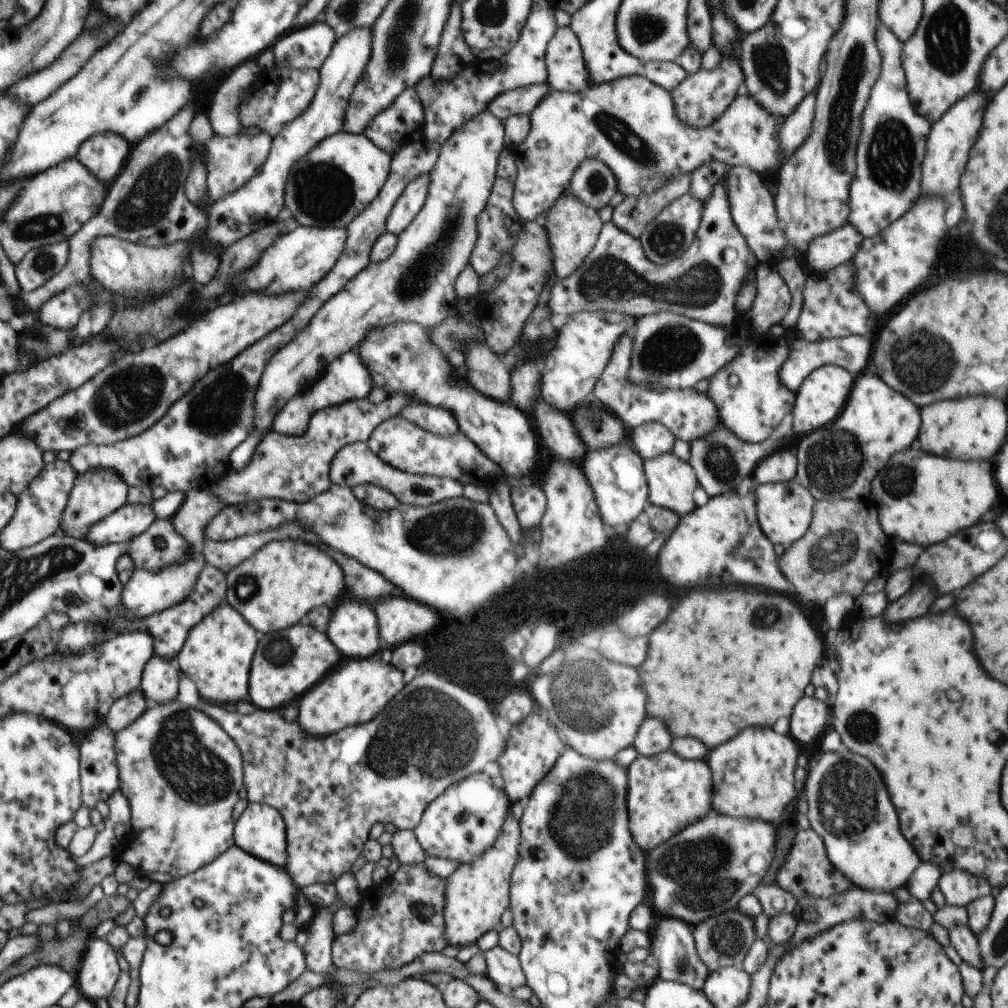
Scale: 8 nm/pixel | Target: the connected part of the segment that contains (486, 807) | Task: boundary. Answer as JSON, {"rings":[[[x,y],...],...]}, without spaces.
{"rings":[[[487,773],[472,774],[435,798],[413,831],[426,856],[452,860],[458,866],[469,865],[496,844],[506,816],[511,814],[511,805],[505,791],[494,785]]]}

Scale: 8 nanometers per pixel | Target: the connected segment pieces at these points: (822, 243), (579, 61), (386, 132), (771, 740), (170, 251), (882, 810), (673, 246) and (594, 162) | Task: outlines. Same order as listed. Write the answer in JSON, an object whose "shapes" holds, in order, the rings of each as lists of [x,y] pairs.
{"shapes":[[[[846,224],[836,232],[830,232],[826,236],[812,240],[812,244],[808,244],[806,260],[816,272],[832,274],[837,266],[851,260],[860,250],[862,239],[863,236],[856,228]]],[[[570,26],[558,27],[545,50],[547,83],[557,91],[579,93],[590,85],[590,72],[578,37]]],[[[415,87],[403,90],[382,112],[372,118],[364,134],[392,157],[404,145],[424,138],[425,116]]],[[[746,728],[707,756],[713,784],[712,806],[720,814],[748,816],[777,828],[792,808],[796,798],[794,770],[800,748],[789,734],[778,734],[772,728]]],[[[115,236],[96,238],[90,250],[90,278],[98,280],[104,288],[122,296],[140,298],[140,296],[156,296],[164,288],[176,288],[187,280],[184,266],[189,266],[190,243],[178,240],[166,246],[139,245]]],[[[850,750],[822,752],[810,768],[806,780],[806,798],[810,806],[810,826],[824,838],[829,861],[840,874],[848,878],[854,886],[870,892],[892,894],[898,888],[907,886],[910,876],[916,872],[922,860],[910,841],[902,836],[898,816],[888,798],[884,780],[868,758],[862,758]]],[[[689,192],[673,200],[654,220],[645,225],[644,232],[639,238],[648,260],[662,266],[684,256],[696,238],[702,215],[702,202],[696,200]]],[[[589,158],[576,168],[566,192],[599,211],[609,205],[617,189],[612,169],[598,159]]]]}

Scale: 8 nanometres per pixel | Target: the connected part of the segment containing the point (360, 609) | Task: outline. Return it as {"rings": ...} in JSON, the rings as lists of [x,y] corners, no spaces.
{"rings":[[[354,601],[340,605],[325,633],[342,656],[348,658],[372,656],[380,648],[378,618],[369,602]]]}

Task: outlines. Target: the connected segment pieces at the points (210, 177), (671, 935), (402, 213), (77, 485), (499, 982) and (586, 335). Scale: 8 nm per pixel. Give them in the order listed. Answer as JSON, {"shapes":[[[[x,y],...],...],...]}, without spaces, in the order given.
{"shapes":[[[[264,131],[256,136],[231,136],[230,138],[210,138],[205,142],[206,156],[203,158],[206,173],[206,194],[210,202],[226,198],[233,192],[239,191],[256,174],[258,168],[262,167],[272,144],[272,138]]],[[[667,916],[660,917],[657,926],[654,938],[651,940],[650,953],[658,963],[659,978],[683,983],[696,991],[703,991],[709,970],[698,956],[692,927],[683,920]]],[[[424,174],[408,183],[404,188],[404,192],[396,201],[396,204],[390,211],[386,221],[386,228],[389,233],[398,236],[404,232],[416,214],[422,210],[424,206],[429,187],[429,174]]],[[[96,468],[95,471],[89,471],[86,475],[78,474],[74,481],[73,490],[70,491],[68,496],[66,508],[62,512],[59,531],[62,531],[66,536],[73,536],[86,541],[88,532],[100,520],[106,519],[112,512],[118,511],[120,506],[124,506],[126,498],[128,498],[128,483],[116,472]]],[[[496,945],[484,952],[484,958],[488,968],[486,975],[502,992],[509,994],[512,990],[526,985],[526,976],[517,955],[510,954],[502,946]]],[[[606,311],[576,312],[568,317],[545,358],[541,392],[546,404],[566,413],[589,402],[596,382],[608,366],[614,346],[624,334],[632,336],[636,330],[636,320],[630,315]]]]}

